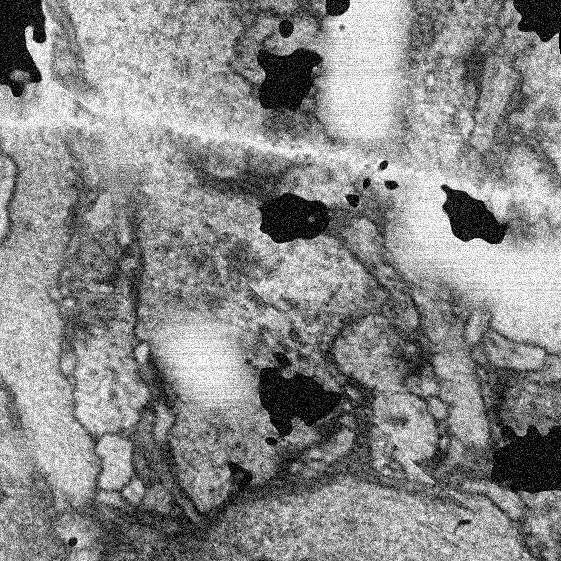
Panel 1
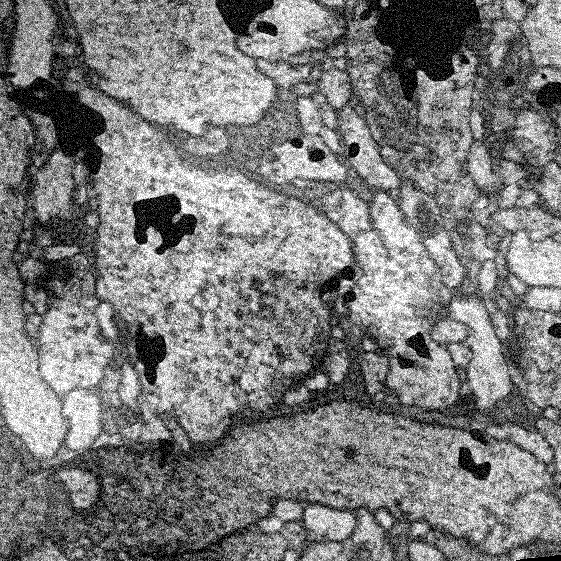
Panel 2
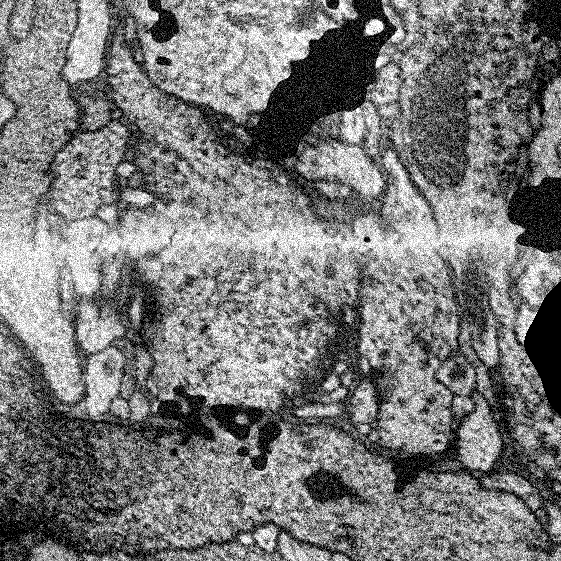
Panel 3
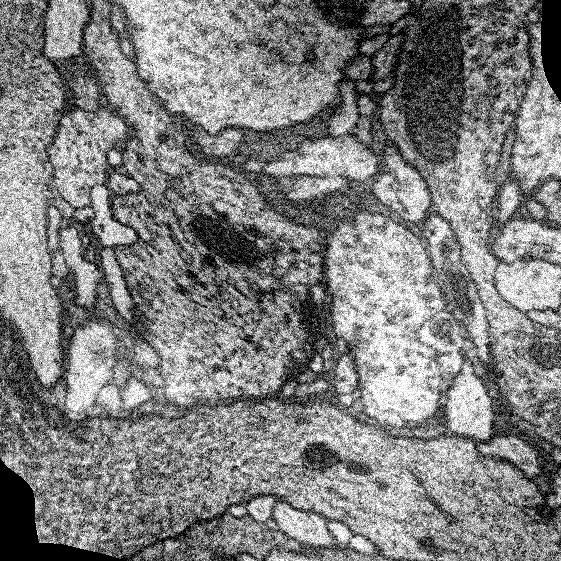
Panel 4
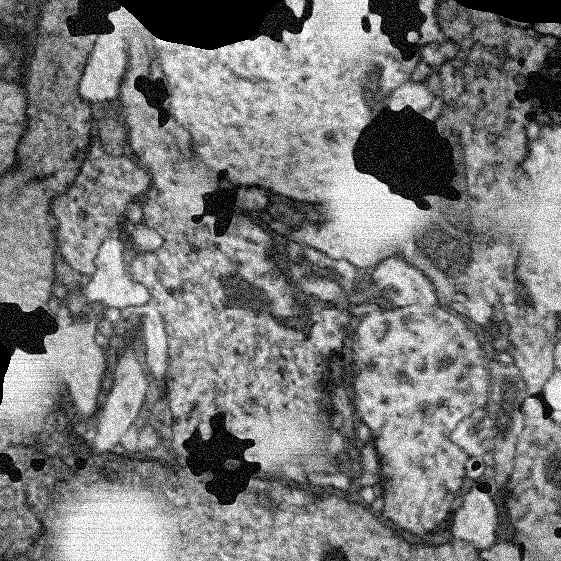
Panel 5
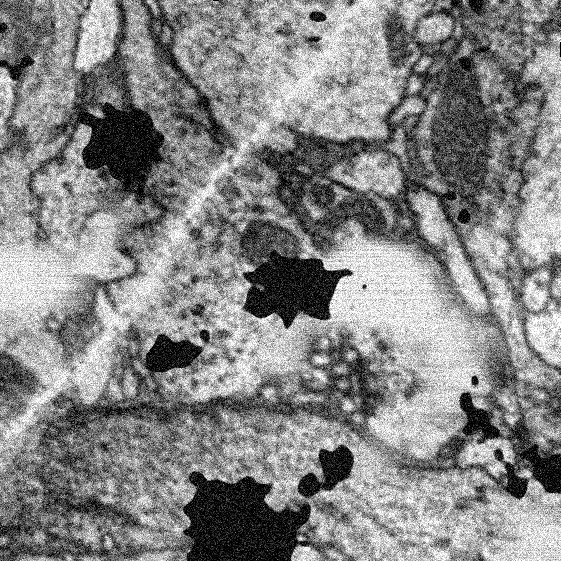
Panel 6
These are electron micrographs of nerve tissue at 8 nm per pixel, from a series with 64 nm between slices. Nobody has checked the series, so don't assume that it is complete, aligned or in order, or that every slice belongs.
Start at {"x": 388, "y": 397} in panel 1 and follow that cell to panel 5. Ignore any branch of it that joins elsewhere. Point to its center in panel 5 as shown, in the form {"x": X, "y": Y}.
{"x": 420, "y": 381}

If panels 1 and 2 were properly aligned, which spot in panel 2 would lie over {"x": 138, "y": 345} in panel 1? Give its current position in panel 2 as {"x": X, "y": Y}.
{"x": 100, "y": 303}

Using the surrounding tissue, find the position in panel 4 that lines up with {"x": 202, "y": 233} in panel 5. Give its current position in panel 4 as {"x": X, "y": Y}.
{"x": 176, "y": 184}

